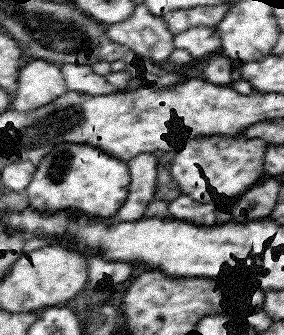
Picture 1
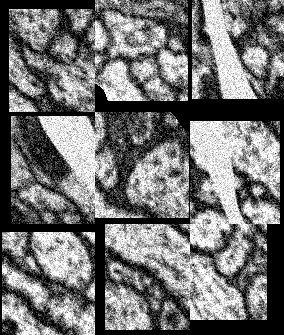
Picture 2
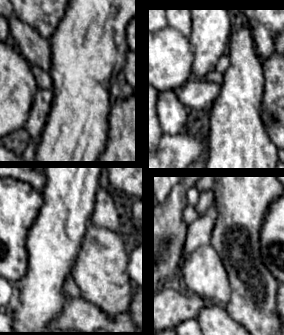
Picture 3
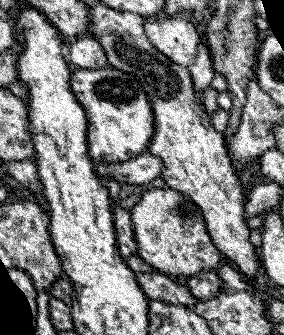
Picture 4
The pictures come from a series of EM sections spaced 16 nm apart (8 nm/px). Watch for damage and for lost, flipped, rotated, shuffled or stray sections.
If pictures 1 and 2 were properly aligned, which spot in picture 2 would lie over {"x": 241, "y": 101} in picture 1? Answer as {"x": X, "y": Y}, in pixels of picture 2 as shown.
{"x": 266, "y": 178}

